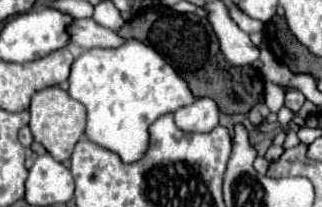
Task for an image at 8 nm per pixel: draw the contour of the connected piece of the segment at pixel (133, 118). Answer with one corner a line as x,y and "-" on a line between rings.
127,39
115,49
85,49
71,65
69,95
87,107
87,137
117,153
125,163
141,159
149,147
147,127
161,115
195,101
187,83
149,45

